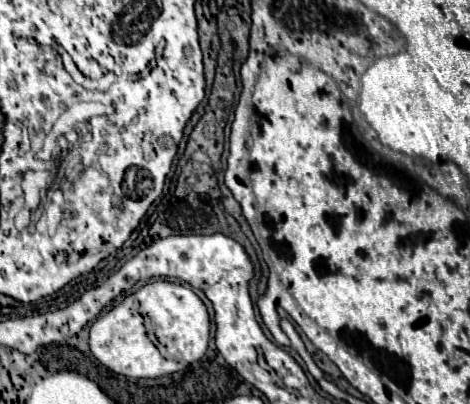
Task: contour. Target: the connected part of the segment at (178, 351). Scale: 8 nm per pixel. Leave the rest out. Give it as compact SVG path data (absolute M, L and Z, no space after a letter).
M151 281L127 295L91 325L91 353L107 369L125 377L155 379L183 371L199 361L209 345L209 313L203 301L185 285Z

